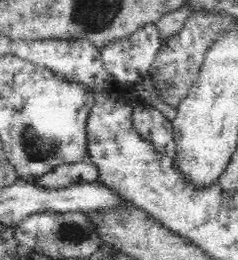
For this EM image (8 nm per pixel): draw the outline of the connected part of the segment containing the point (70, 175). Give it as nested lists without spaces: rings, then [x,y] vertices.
[[[91,159],[66,163],[54,168],[50,173],[36,178],[36,183],[44,187],[64,188],[80,183],[92,183],[99,179],[98,166]]]

